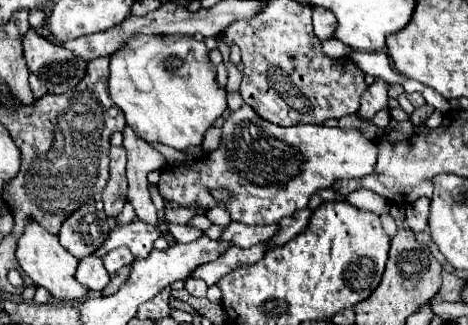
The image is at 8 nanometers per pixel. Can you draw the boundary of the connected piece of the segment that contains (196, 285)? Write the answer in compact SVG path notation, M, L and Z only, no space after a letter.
M188 279L186 281L186 289L188 293L192 293L194 297L206 297L206 283L202 279Z

